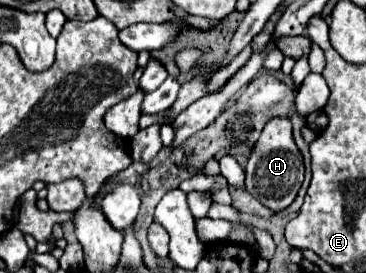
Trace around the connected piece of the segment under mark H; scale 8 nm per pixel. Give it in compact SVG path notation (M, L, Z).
M290 119L268 121L266 127L262 129L262 135L256 141L252 155L248 159L248 165L246 165L246 189L248 189L248 193L254 195L268 209L278 213L294 201L302 181L304 181L304 161L302 161L300 149L294 143Z

